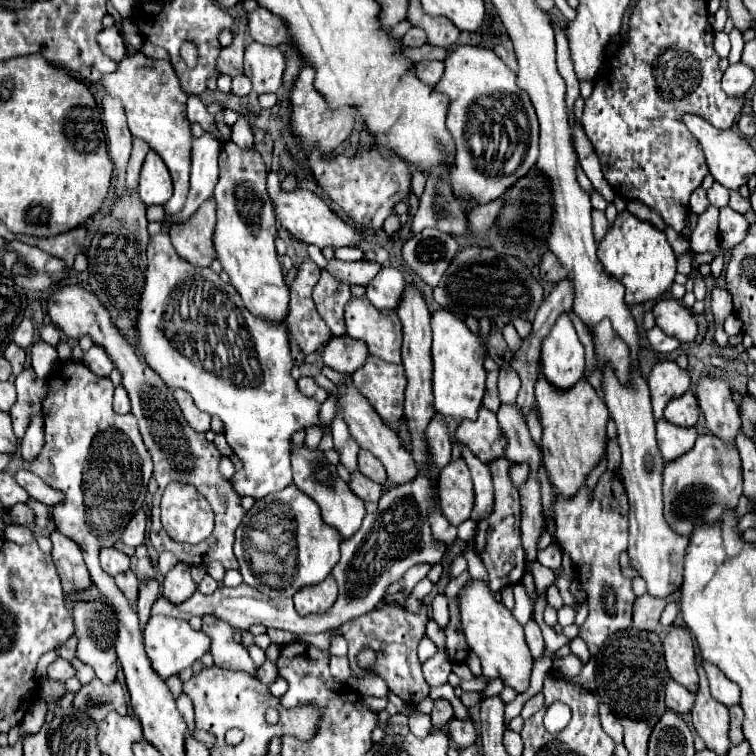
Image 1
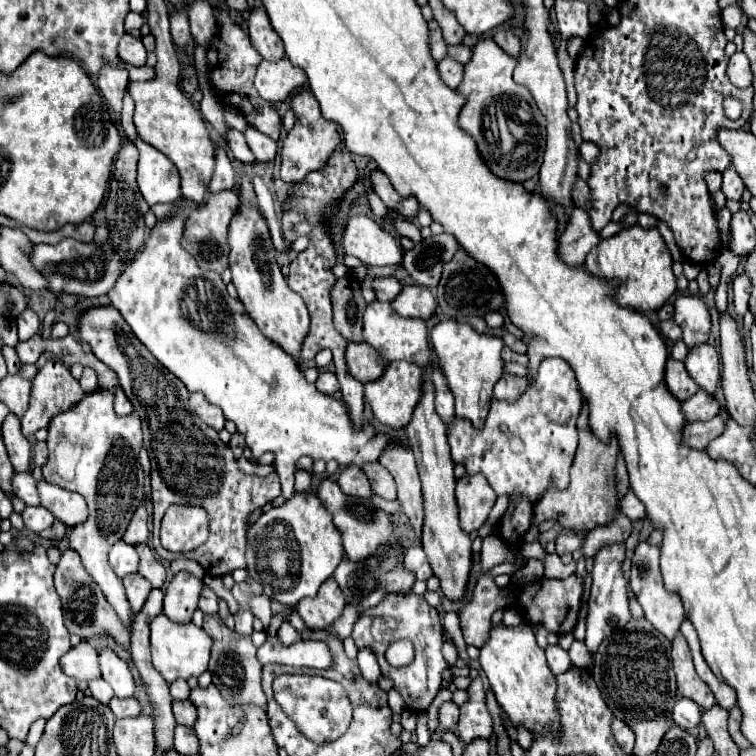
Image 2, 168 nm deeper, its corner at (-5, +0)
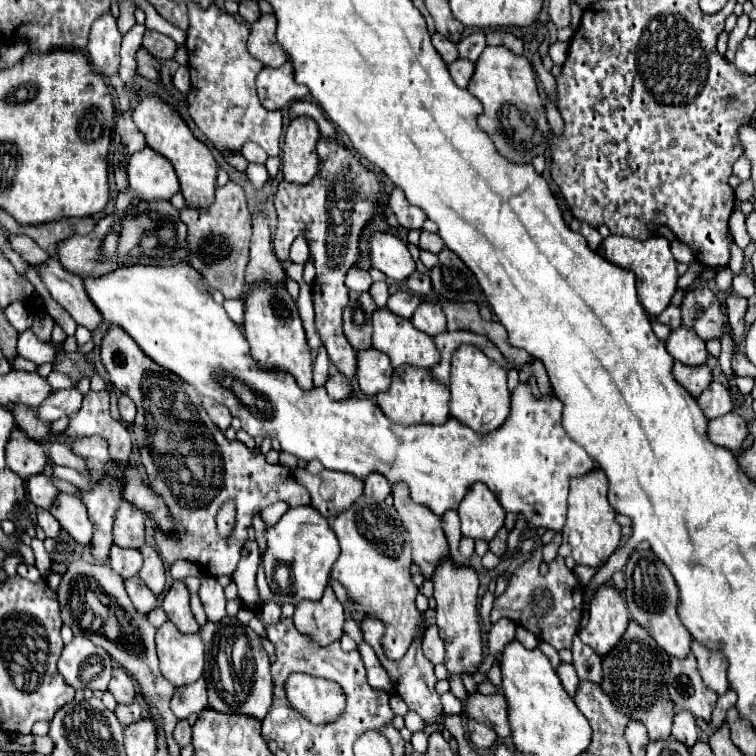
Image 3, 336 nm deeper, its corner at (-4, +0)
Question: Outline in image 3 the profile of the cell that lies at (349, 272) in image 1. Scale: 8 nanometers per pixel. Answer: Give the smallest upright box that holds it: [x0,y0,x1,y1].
[388,290,424,318]

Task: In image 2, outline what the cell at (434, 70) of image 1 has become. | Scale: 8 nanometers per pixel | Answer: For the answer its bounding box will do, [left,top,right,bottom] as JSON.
[437,58,463,88]

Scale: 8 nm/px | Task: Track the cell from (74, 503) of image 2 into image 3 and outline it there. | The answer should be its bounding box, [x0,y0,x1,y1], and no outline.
[50,494,92,546]

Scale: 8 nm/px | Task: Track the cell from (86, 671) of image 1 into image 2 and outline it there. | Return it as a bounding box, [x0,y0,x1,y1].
[89,678,113,704]

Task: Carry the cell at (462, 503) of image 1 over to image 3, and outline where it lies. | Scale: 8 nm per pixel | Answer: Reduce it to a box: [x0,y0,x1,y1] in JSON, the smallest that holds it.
[458,482,506,542]

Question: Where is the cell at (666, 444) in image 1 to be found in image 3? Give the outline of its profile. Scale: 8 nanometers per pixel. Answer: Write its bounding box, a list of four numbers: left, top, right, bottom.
[708,412,746,452]

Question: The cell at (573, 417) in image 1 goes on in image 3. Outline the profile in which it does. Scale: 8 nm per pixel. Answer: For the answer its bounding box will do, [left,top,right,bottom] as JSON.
[558,470,620,568]

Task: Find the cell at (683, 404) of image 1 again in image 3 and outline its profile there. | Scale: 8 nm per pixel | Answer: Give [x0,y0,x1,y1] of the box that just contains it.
[698,382,732,420]

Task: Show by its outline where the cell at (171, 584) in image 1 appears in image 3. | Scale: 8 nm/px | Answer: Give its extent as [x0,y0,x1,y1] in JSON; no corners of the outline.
[162,580,200,634]

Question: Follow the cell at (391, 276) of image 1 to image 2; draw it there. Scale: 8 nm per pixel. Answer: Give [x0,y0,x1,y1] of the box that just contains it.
[389,286,435,318]

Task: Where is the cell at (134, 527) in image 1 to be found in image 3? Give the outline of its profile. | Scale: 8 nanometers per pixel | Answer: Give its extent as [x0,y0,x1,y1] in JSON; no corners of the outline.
[112,502,144,548]

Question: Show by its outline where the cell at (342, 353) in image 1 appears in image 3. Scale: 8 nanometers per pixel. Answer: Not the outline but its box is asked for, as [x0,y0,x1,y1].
[356,348,392,396]

